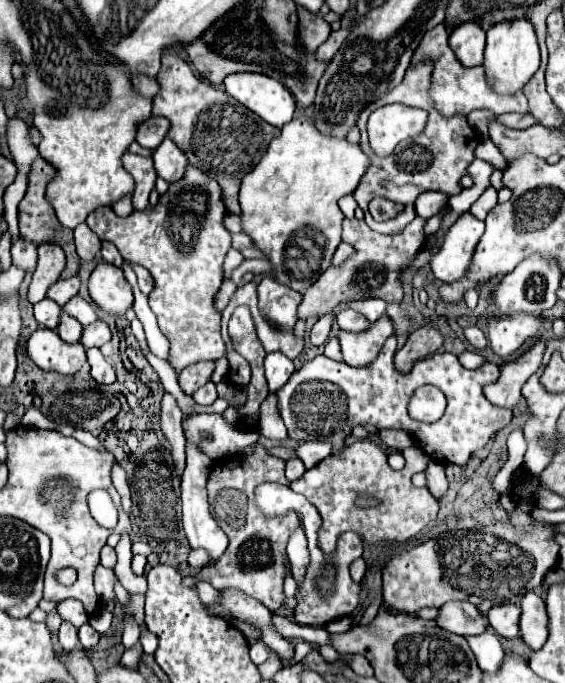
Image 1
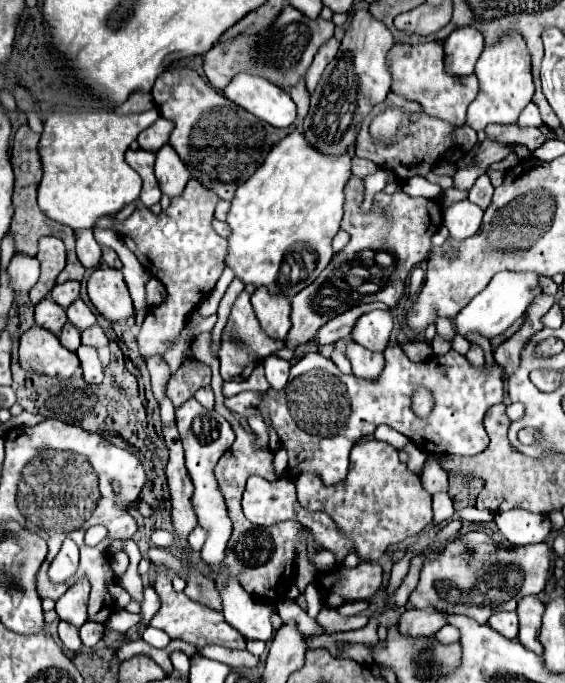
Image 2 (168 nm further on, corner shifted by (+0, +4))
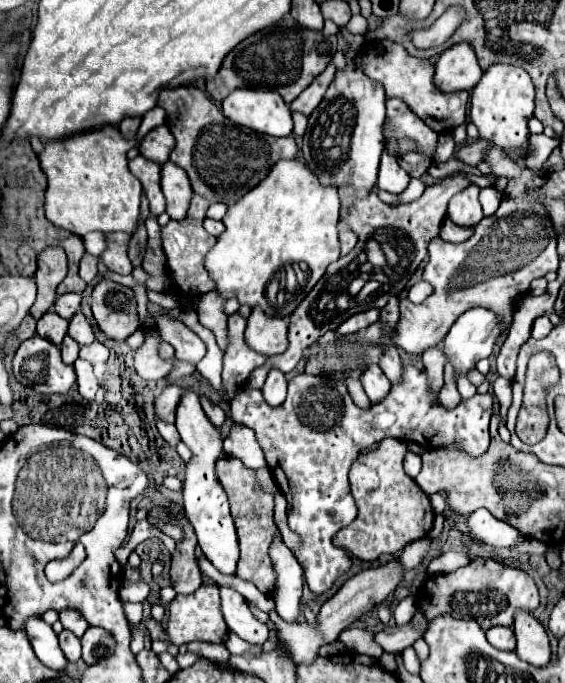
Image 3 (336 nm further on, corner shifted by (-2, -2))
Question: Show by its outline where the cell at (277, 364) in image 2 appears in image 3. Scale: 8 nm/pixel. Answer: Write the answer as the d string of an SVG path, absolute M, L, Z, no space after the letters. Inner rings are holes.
M270 370L266 384L262 386L262 394L268 400L268 404L278 406L286 398L286 376L280 370Z

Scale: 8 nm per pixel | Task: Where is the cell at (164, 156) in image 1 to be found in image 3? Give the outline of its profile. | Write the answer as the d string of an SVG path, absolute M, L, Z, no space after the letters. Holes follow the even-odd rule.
M172 162L162 164L162 192L166 198L166 212L174 220L182 220L188 212L192 186L182 168Z

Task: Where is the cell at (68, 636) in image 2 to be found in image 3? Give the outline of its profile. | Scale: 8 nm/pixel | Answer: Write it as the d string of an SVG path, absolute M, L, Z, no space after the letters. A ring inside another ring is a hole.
M62 630L58 634L60 638L60 648L64 652L64 656L70 660L70 662L76 662L80 660L80 638L74 636L70 630Z

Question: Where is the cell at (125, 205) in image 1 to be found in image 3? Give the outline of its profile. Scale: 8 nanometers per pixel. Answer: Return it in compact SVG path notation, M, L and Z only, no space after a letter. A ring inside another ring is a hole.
M126 232L107 233L106 240L108 240L108 248L100 256L106 268L116 274L130 274L132 272L132 262L128 258L130 234Z

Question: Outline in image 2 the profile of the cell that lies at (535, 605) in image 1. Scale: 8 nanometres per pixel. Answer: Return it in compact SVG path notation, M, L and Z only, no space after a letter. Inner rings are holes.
M524 596L518 602L516 612L520 618L518 640L522 642L524 648L532 650L534 654L542 654L544 648L538 640L538 632L540 632L540 622L542 622L542 614L544 614L544 604L536 596Z

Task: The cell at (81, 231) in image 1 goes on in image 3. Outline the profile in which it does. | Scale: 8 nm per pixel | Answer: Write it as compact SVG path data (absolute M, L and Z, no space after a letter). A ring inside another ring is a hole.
M88 252L82 256L82 260L80 260L80 276L86 282L92 282L98 276L98 256L92 256Z

